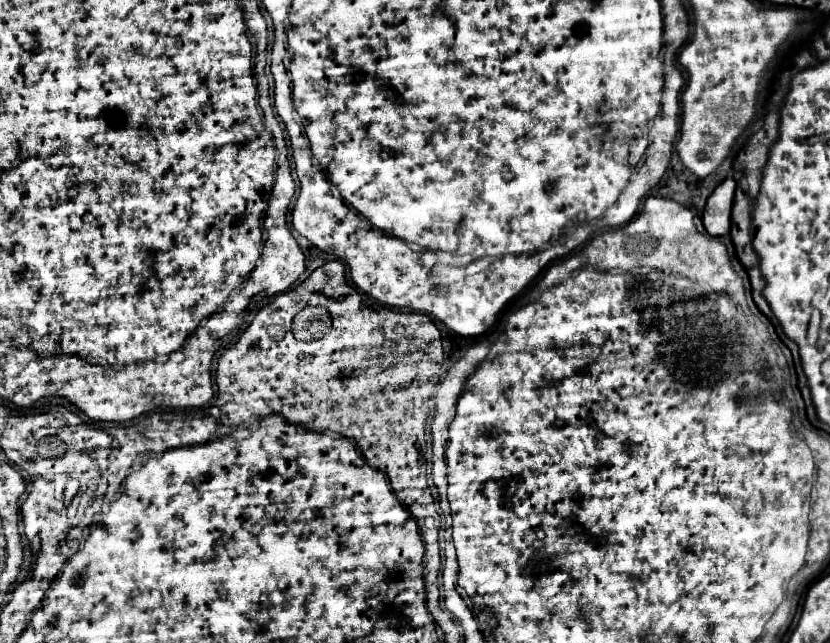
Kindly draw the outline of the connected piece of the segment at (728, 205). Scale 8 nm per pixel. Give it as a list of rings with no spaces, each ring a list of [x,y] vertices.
[[[724,179],[712,191],[712,195],[706,201],[702,223],[704,223],[704,229],[712,237],[728,235],[728,229],[730,229],[730,209],[732,209],[732,201],[734,201],[734,189],[736,189],[734,179]]]

